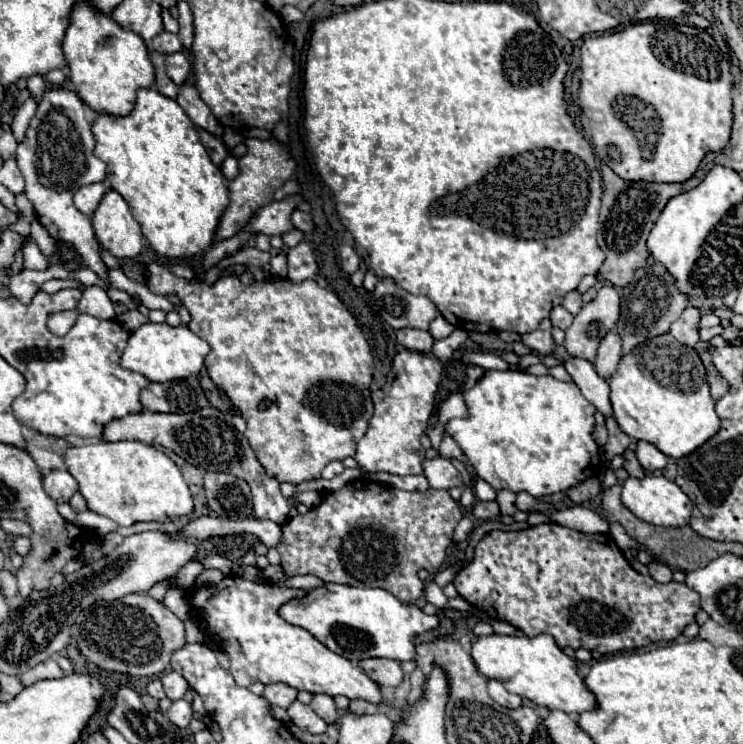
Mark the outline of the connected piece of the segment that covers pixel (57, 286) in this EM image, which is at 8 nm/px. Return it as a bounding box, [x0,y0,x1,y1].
[40,279,80,294]

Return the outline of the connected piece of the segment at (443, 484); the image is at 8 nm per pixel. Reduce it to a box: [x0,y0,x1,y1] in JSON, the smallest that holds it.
[422,456,464,490]

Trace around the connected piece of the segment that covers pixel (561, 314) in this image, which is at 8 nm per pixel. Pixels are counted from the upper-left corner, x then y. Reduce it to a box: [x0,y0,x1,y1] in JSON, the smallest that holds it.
[552,306,572,330]

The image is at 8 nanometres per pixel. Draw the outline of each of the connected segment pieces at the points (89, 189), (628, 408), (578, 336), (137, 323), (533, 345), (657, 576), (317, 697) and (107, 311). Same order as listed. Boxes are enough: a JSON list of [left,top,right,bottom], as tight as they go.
[[74,184,106,216],[610,334,720,460],[564,284,620,362],[118,310,148,332],[520,318,554,356],[648,562,672,584],[310,694,338,724],[76,286,114,320]]

